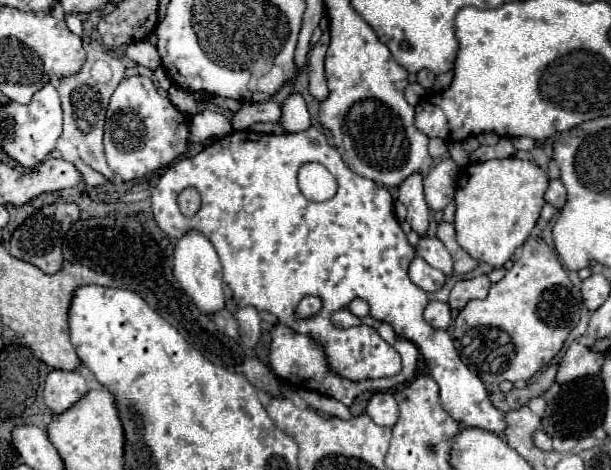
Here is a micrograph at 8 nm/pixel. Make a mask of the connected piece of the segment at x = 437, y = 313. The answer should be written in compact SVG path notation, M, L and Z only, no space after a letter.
M430 301L428 307L424 309L424 319L436 329L448 329L452 323L452 313L450 313L448 303Z

